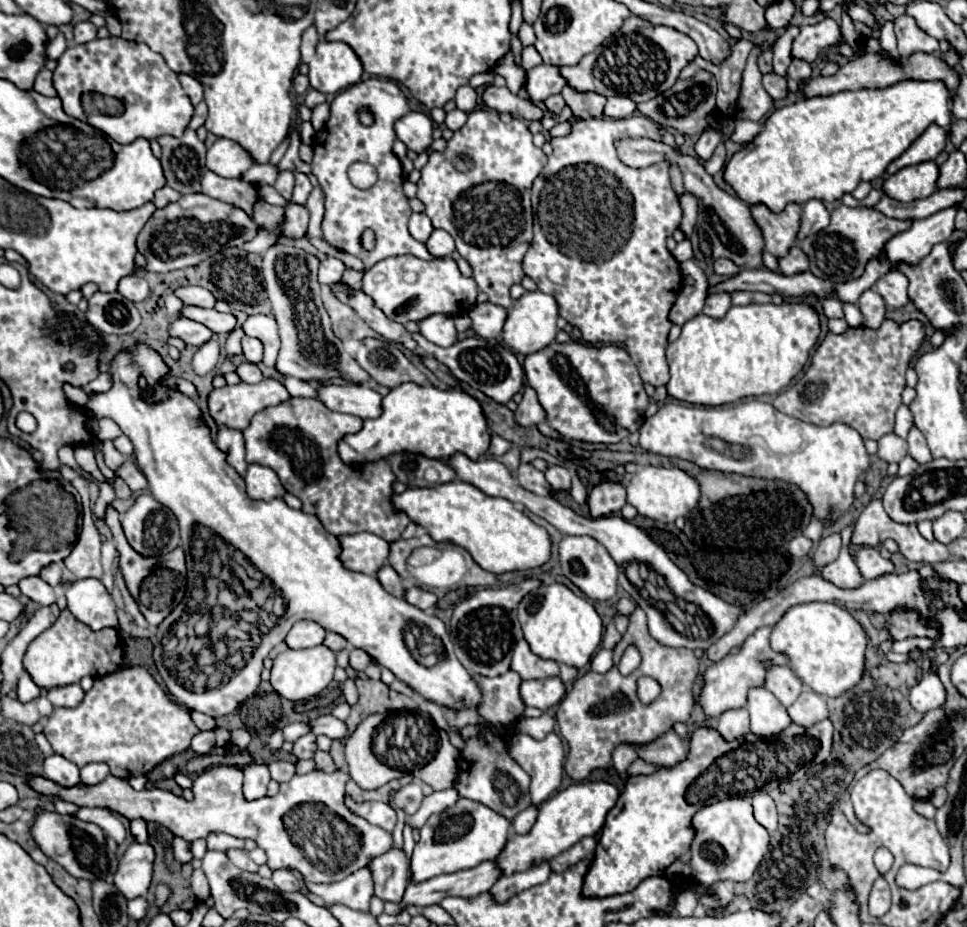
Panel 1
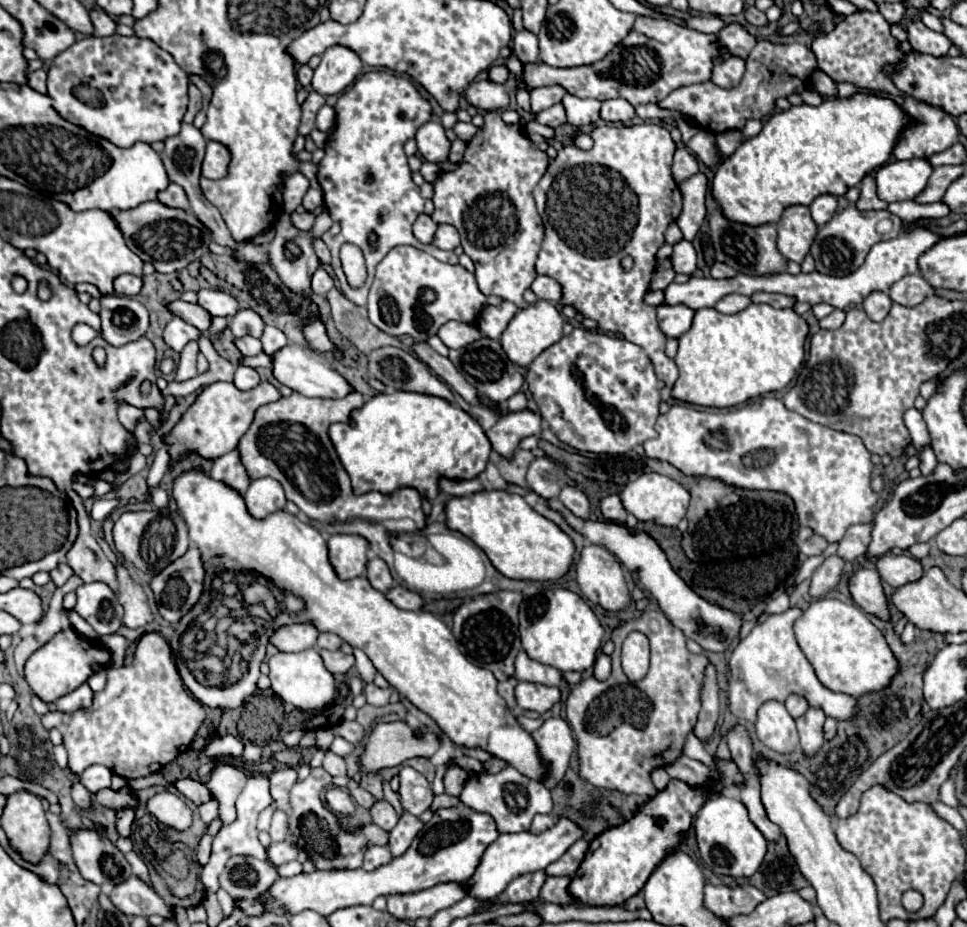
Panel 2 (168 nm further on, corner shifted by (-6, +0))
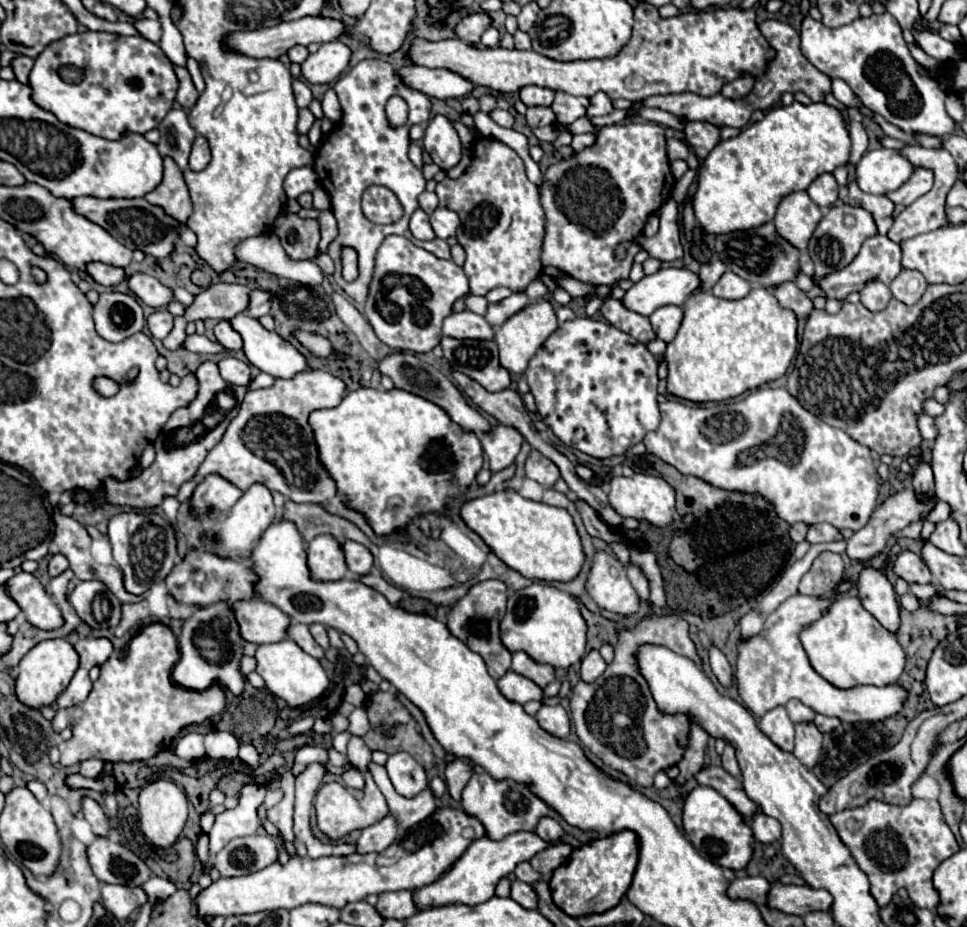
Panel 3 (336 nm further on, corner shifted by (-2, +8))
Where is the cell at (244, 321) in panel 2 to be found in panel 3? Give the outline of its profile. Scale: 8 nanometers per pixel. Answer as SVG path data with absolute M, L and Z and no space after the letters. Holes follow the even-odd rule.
M261 289L251 291L251 303L249 303L247 315L253 317L253 319L259 319L261 315L267 315L269 309L271 309L271 297L273 295L269 295L269 291L261 291Z

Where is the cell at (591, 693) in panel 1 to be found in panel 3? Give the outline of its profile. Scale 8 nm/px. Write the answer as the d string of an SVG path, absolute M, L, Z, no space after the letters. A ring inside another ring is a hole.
M663 615L643 619L633 631L623 631L619 635L619 645L615 647L615 659L607 665L605 673L595 683L579 681L571 689L571 721L577 737L585 747L589 747L599 759L627 777L635 779L641 787L651 787L657 771L669 769L679 763L689 741L691 721L689 715L663 715L659 713L647 681L641 677L635 651L643 643L665 645L679 655L693 659L701 665L697 649L689 639L689 625L679 615Z

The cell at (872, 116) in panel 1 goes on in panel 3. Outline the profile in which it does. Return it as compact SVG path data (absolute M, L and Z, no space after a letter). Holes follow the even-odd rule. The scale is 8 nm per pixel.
M795 101L793 105L789 105L789 107L783 107L783 105L781 105L781 107L773 107L761 121L757 121L757 123L745 127L737 137L727 139L727 141L721 141L721 143L705 157L705 161L703 161L701 169L699 169L699 175L697 175L697 191L695 191L695 195L693 195L695 219L697 219L699 227L703 229L705 235L725 235L725 233L729 233L729 231L747 231L747 229L753 229L753 227L761 227L763 223L773 221L775 211L777 211L777 205L779 205L779 201L781 201L785 195L789 195L789 193L793 193L793 191L805 191L805 189L809 187L809 183L811 183L815 177L819 177L821 173L833 173L835 167L845 165L845 163L849 161L849 151L851 151L849 131L847 131L847 127L845 127L843 115L841 115L835 107L831 107L831 105L827 105L827 103L801 105L801 103L797 103L797 101Z

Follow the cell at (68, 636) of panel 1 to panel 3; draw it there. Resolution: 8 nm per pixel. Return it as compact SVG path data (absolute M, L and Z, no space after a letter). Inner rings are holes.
M67 639L41 641L19 663L21 671L19 671L19 677L15 683L15 695L23 705L27 705L31 709L41 709L45 705L49 707L55 703L55 699L61 695L61 691L65 691L65 687L69 685L77 667L79 667L79 655L75 653L75 649L71 647L71 643Z

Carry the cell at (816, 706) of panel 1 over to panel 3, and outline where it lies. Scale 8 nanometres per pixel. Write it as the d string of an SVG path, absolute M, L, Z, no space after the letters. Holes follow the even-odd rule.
M813 723L795 725L795 751L793 755L807 767L813 769L817 765L821 753L823 733Z

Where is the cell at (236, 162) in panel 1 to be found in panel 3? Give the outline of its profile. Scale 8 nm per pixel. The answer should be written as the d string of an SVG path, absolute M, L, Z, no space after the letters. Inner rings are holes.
M197 135L191 147L191 155L189 155L189 169L191 171L201 171L209 165L211 161L211 151L209 151L209 143L205 137Z

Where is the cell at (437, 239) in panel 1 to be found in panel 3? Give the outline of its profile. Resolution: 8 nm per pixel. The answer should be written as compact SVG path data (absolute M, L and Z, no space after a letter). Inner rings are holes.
M437 207L431 215L431 227L439 239L447 239L455 235L459 227L459 215L447 207Z

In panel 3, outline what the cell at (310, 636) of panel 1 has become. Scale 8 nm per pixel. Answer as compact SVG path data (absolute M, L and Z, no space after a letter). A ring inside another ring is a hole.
M263 599L235 601L231 605L231 611L235 613L239 633L245 641L261 645L277 643L287 637L287 627L291 619L271 603L265 603Z

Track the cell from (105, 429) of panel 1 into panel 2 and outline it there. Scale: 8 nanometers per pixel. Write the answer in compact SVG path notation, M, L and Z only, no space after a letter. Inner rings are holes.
M173 317L173 319L167 323L165 331L163 331L165 343L167 343L175 353L181 353L183 347L185 347L189 341L195 341L195 339L199 339L199 337L201 337L201 331L197 331L197 327L189 325L189 323L185 323L183 319L177 319L177 317Z

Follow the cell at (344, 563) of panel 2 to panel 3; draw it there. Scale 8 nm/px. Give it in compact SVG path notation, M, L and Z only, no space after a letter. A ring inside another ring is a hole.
M319 535L309 543L307 563L313 579L317 581L339 581L347 575L341 545L329 535Z

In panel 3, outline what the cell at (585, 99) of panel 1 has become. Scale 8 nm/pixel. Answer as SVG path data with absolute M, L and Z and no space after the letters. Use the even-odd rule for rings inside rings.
M557 91L555 93L555 101L551 105L551 111L555 113L559 123L573 123L575 119L583 117L585 111L589 107L589 99L587 97L573 97L569 93Z

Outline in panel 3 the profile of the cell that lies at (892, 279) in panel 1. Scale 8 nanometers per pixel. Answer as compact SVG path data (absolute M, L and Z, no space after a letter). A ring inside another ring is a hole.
M903 269L889 285L891 293L895 299L899 299L901 303L905 305L915 305L925 289L927 289L927 281L925 277L919 273L919 271L909 271L909 269Z

